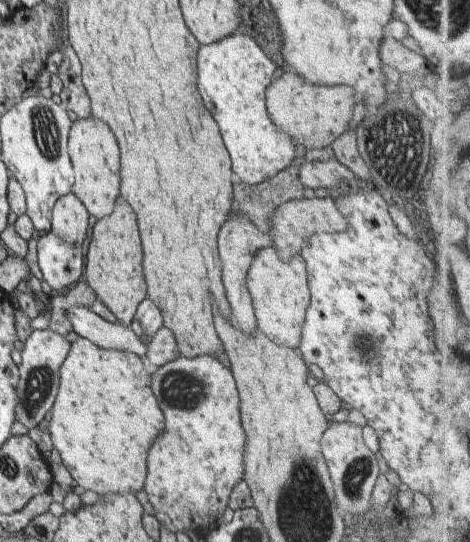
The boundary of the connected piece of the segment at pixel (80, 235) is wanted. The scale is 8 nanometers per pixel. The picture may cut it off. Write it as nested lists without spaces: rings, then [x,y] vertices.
[[[75,194],[57,199],[52,217],[50,231],[71,245],[82,245],[87,237],[90,213]]]

